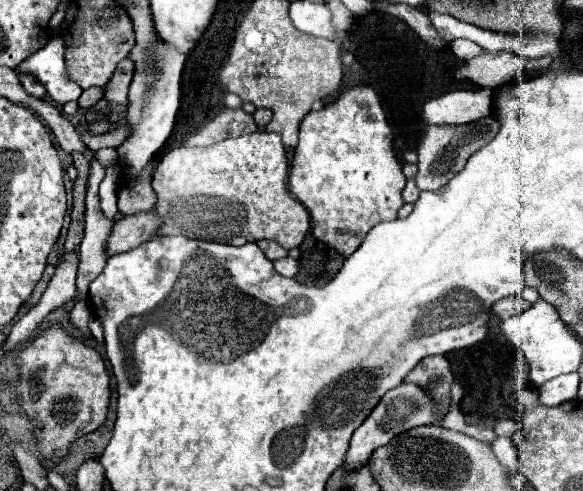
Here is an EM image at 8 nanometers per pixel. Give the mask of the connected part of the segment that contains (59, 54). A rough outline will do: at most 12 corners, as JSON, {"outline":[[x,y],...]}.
{"outline":[[57,34],[25,58],[19,74],[37,78],[51,100],[81,96],[67,76],[65,44]]}

